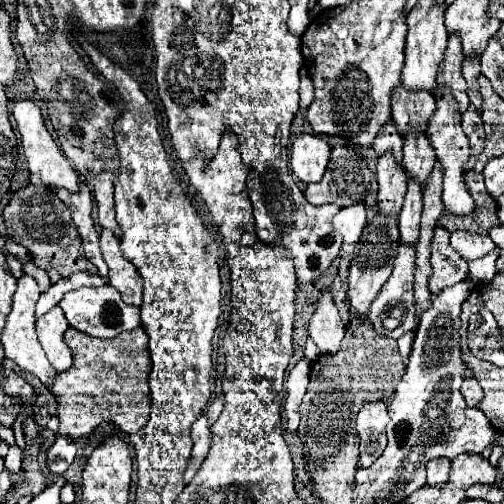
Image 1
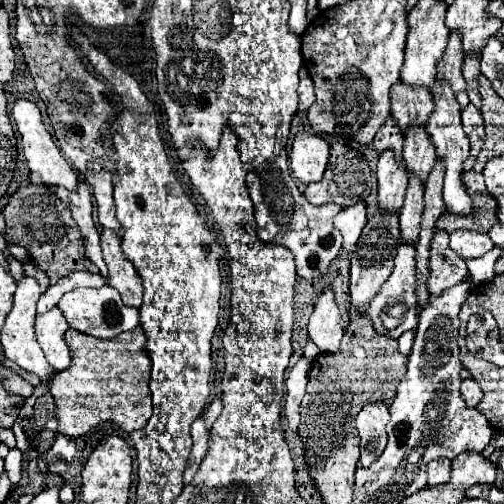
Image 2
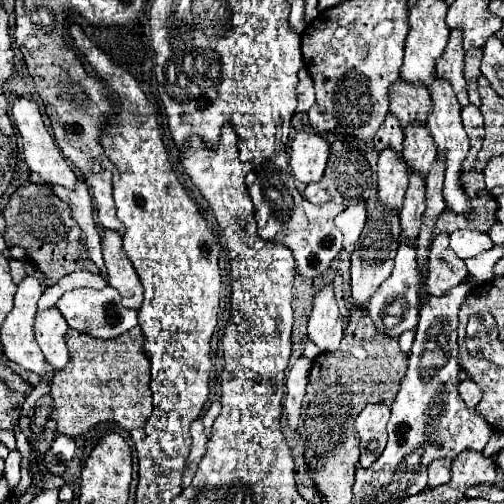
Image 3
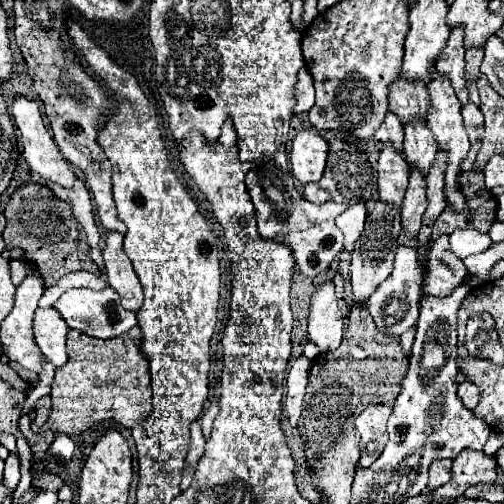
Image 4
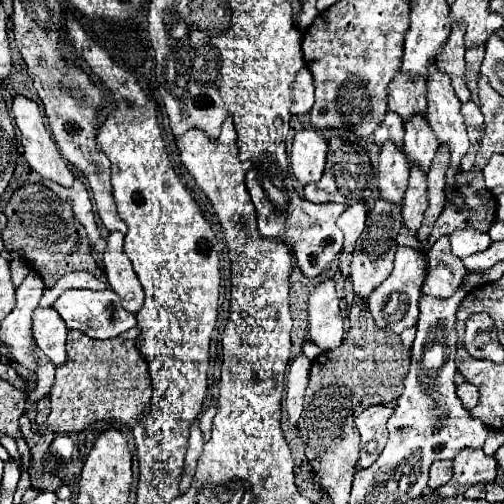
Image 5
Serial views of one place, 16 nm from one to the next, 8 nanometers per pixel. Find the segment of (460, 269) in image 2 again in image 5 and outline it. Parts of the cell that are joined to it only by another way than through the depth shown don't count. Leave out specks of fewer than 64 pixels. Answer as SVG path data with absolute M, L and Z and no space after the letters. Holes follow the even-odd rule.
M440 236L428 252L428 274L422 292L438 298L448 298L462 284L466 274L466 266L450 250L448 236Z

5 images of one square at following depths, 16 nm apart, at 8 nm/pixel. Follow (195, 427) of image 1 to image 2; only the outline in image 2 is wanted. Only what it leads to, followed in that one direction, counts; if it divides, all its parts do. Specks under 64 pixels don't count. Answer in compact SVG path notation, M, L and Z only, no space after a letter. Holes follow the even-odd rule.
M200 416L194 424L192 424L192 440L194 440L194 446L192 446L192 452L190 452L190 460L188 460L188 466L186 466L186 472L184 472L184 484L188 486L190 480L194 478L198 466L202 464L206 452L208 452L208 444L210 444L210 430L206 428L206 418Z

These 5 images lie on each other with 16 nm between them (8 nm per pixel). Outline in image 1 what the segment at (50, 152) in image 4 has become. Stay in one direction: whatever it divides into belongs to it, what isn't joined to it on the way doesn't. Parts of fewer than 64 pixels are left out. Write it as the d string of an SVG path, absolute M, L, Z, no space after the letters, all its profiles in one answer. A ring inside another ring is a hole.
M20 100L20 102L14 104L12 116L14 116L14 120L18 124L18 132L22 136L22 146L24 146L24 154L28 158L30 172L38 174L42 184L48 186L48 188L66 188L68 192L78 192L80 178L78 178L76 170L72 168L72 164L68 162L68 158L64 156L64 152L58 148L58 144L50 136L50 132L46 130L46 124L44 124L44 118L40 114L40 108L30 100Z

